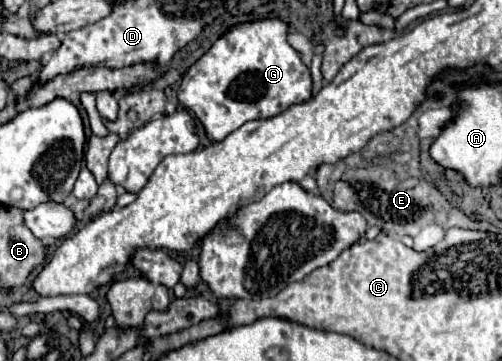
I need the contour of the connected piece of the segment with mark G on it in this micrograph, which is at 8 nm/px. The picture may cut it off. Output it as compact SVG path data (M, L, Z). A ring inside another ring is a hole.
M257 19L245 21L229 27L209 51L205 51L183 75L177 89L177 97L185 109L189 109L205 127L211 141L223 141L229 133L239 129L251 119L267 119L279 111L291 107L291 103L301 103L311 97L311 73L301 61L299 53L287 41L289 25L281 19Z

